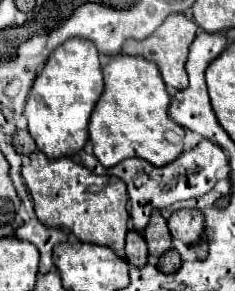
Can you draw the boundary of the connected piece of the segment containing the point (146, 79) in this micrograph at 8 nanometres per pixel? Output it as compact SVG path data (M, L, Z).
M112 56L110 62L104 66L104 92L94 106L90 118L90 140L94 144L94 156L100 160L104 168L112 168L126 158L144 158L154 166L164 166L176 160L182 154L182 138L184 128L178 126L172 118L168 118L168 104L170 98L166 94L166 84L156 68L156 64L140 58L140 56Z

